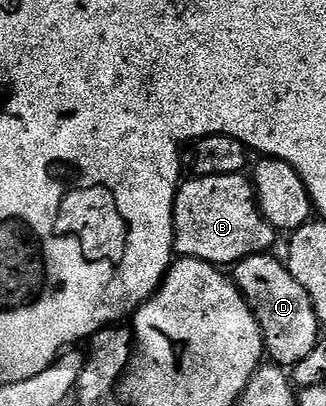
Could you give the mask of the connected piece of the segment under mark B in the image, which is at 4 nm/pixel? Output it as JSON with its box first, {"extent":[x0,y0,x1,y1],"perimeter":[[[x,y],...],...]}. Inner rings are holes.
{"extent":[174,176,278,268],"perimeter":[[[195,176],[181,181],[174,199],[175,253],[180,258],[197,258],[221,268],[235,267],[236,263],[255,254],[269,253],[278,238],[256,203],[256,188],[251,177]]]}

